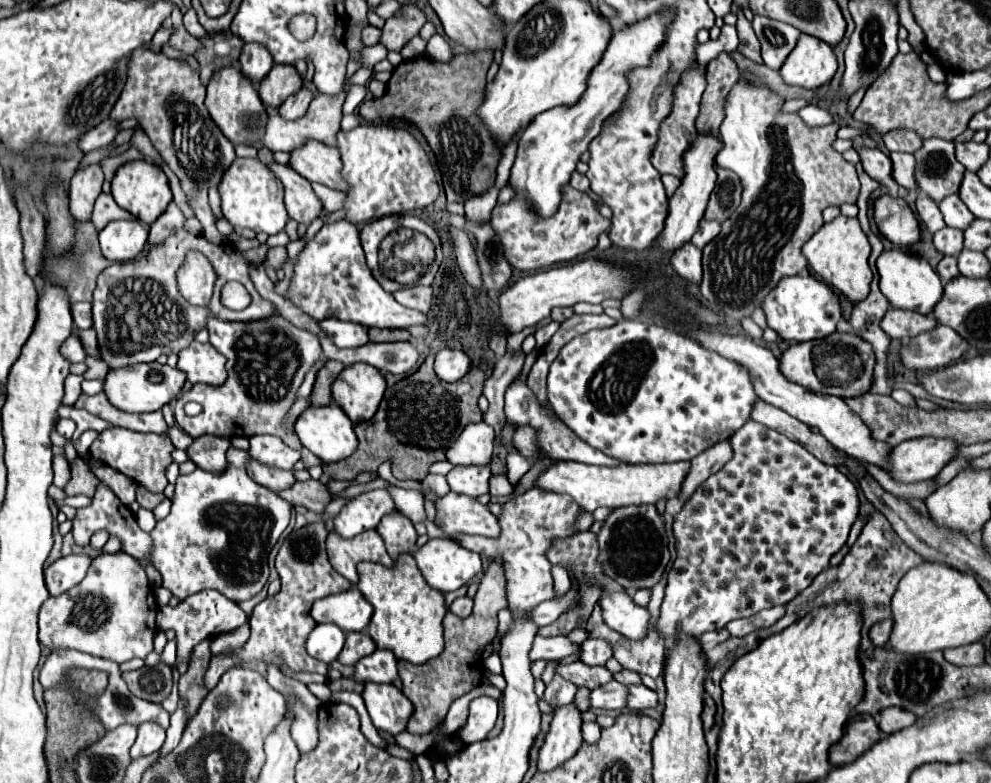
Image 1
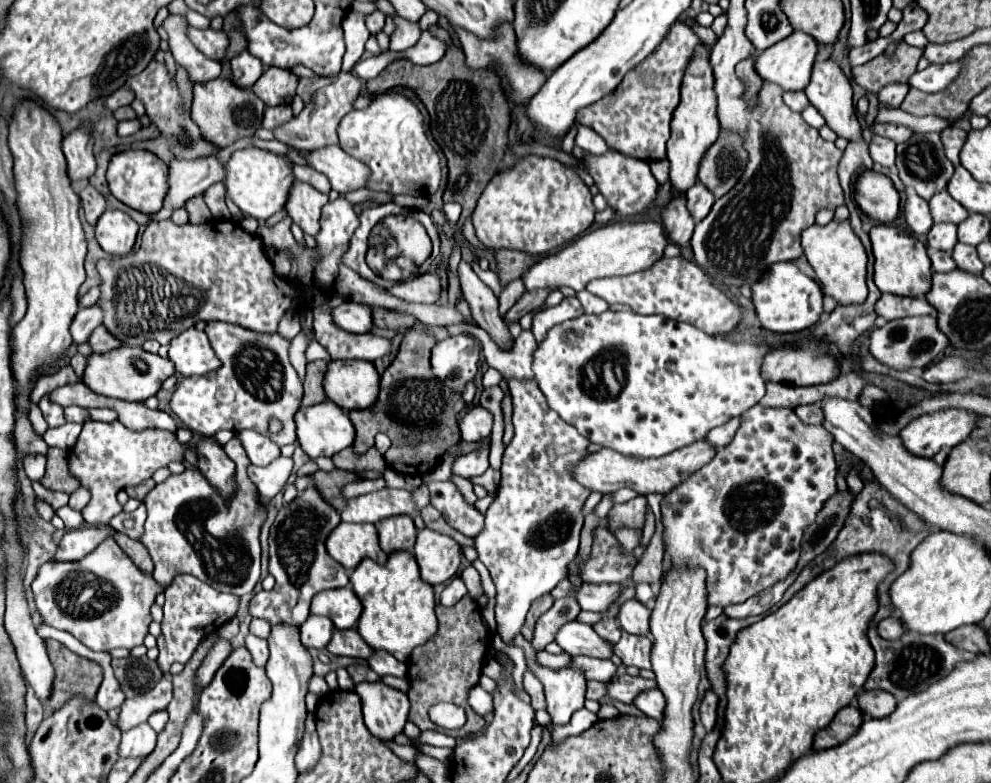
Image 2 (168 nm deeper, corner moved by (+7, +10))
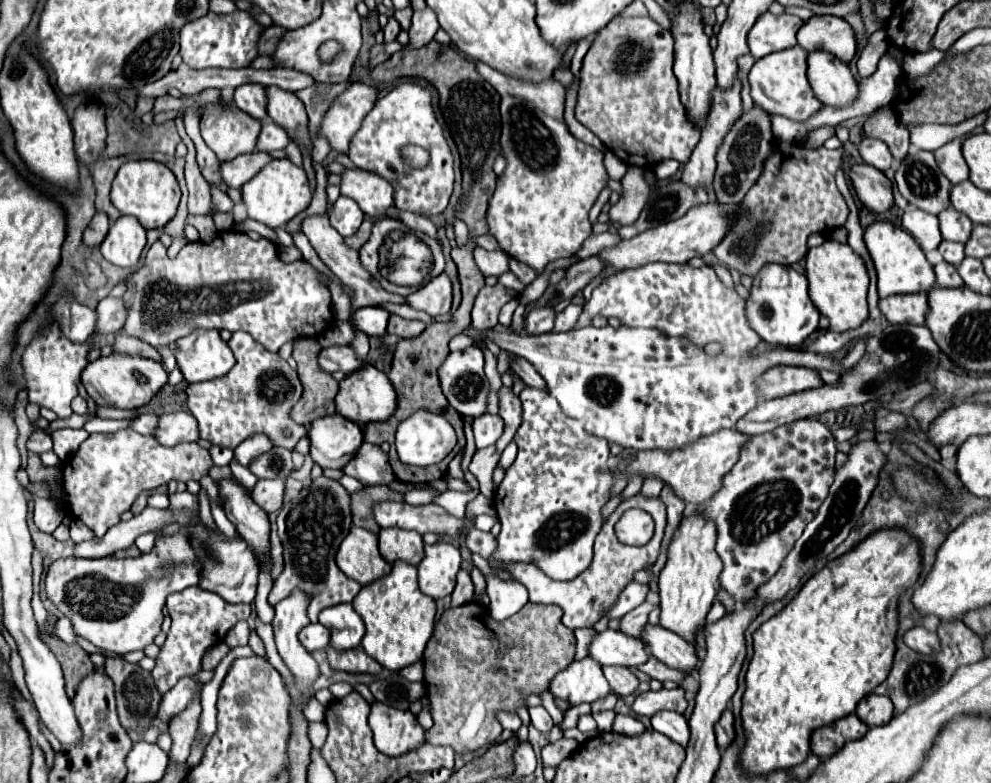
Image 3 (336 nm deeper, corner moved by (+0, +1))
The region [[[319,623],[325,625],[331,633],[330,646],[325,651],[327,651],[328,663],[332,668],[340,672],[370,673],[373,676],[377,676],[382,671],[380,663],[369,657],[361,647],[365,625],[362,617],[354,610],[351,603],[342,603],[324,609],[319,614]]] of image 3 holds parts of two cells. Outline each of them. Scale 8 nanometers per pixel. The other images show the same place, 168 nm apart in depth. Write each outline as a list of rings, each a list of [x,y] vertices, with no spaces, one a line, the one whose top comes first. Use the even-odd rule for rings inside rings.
[[[342,603],[324,609],[319,614],[319,623],[329,629],[331,633],[330,646],[338,650],[338,652],[344,652],[361,646],[362,638],[364,638],[365,634],[365,625],[362,617],[354,610],[351,603]]]
[[[328,646],[325,651],[327,651],[328,663],[337,671],[370,673],[373,676],[377,676],[382,671],[380,663],[369,657],[361,646],[355,649],[348,649],[344,652],[338,652],[332,646]]]

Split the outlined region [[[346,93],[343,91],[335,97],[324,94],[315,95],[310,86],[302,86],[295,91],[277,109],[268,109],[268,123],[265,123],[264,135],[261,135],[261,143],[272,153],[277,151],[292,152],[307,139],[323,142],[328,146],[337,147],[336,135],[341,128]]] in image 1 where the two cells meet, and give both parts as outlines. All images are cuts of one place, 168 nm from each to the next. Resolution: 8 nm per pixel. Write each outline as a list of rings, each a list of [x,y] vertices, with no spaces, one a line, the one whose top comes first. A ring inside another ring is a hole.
[[[303,85],[300,90],[290,95],[280,108],[277,108],[277,112],[280,113],[282,118],[287,120],[302,118],[306,114],[306,111],[308,111],[310,101],[312,101],[314,95],[310,86]]]
[[[343,91],[335,97],[325,96],[324,94],[314,95],[308,111],[296,120],[287,120],[280,116],[277,109],[268,109],[268,123],[265,123],[264,135],[261,135],[261,143],[272,153],[277,151],[292,152],[297,147],[302,146],[302,143],[307,139],[323,142],[328,146],[337,147],[336,135],[341,128],[340,121],[342,120],[346,93]]]

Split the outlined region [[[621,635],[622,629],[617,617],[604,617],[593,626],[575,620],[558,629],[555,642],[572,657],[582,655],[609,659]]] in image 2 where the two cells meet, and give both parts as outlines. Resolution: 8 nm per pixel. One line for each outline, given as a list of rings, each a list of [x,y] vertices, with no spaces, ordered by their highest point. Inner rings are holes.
[[[604,617],[597,624],[593,625],[593,629],[599,636],[605,637],[605,640],[612,642],[613,644],[620,641],[622,635],[621,625],[616,618]]]
[[[571,621],[558,629],[555,642],[572,657],[590,656],[609,659],[613,656],[615,644],[599,636],[590,624]]]

